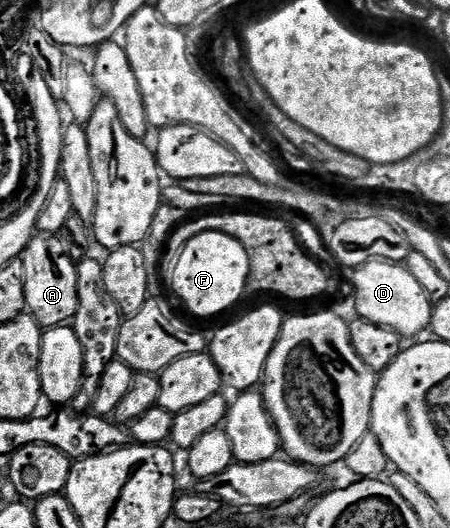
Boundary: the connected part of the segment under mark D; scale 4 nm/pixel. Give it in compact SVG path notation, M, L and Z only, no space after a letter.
M374 261L354 270L353 277L355 277L355 305L359 308L358 316L362 320L381 323L381 327L397 331L404 339L415 339L428 332L433 303L429 295L425 295L421 283L417 283L413 275L409 275L406 264Z

